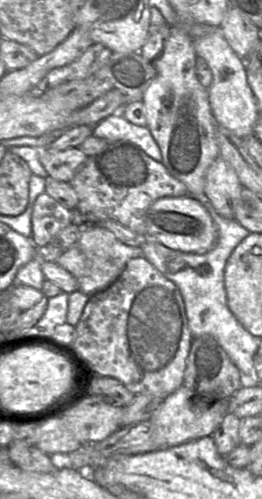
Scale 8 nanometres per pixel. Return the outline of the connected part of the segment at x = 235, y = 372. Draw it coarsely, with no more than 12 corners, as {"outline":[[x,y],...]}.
{"outline":[[212,336],[192,338],[183,385],[197,406],[245,383]]}

